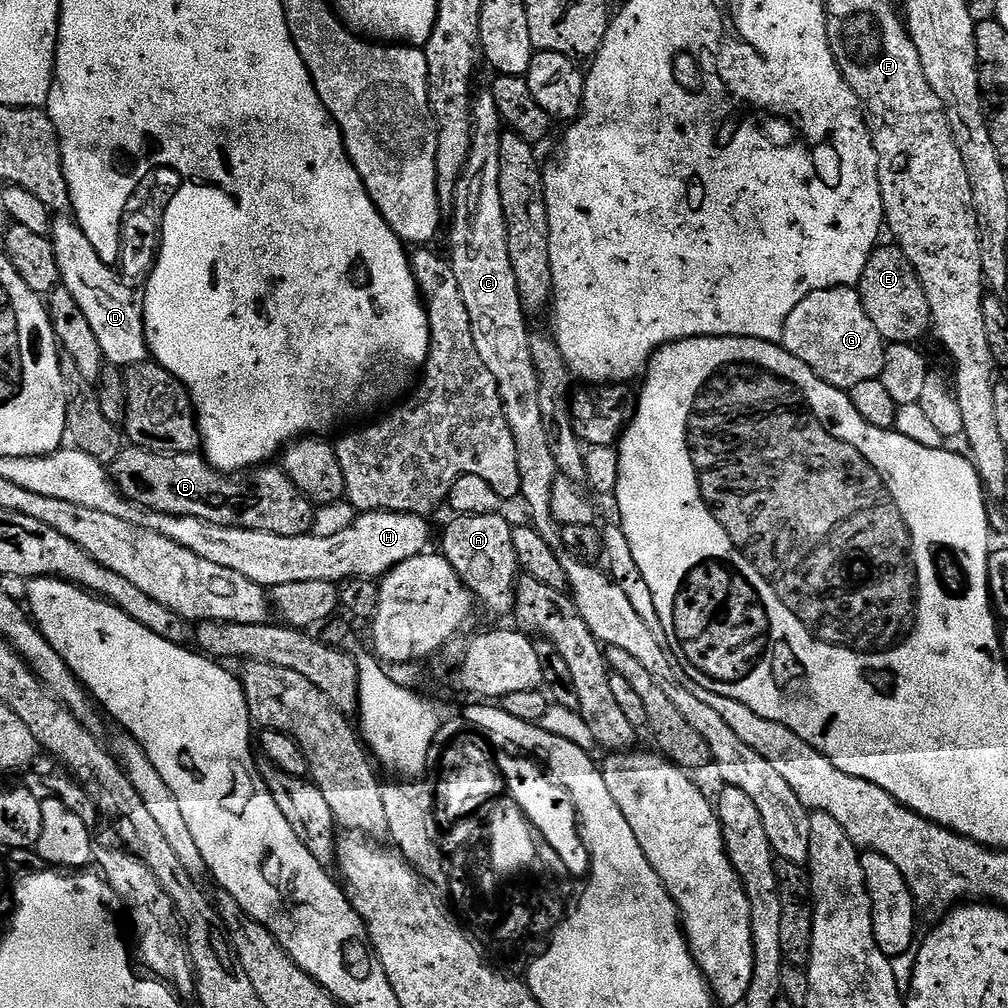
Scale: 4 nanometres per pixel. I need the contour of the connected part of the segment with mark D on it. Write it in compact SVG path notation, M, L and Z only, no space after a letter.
M60 214L52 221L50 239L60 270L60 284L74 296L74 301L89 319L90 327L101 347L105 361L121 370L149 359L148 335L144 332L144 312L138 310L135 291L116 277L117 269L98 258L98 250L90 246L86 234L68 214Z

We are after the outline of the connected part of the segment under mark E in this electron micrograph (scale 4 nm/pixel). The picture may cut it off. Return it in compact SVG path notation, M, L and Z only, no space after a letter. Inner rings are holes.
M878 246L862 270L858 291L874 330L878 330L881 340L888 344L916 344L932 328L932 311L926 298L926 290L899 246L884 248Z

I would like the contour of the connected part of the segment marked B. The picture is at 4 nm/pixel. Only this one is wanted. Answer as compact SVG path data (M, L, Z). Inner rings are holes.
M124 446L118 454L115 461L110 464L110 475L118 485L119 492L124 495L131 503L140 505L141 508L149 512L161 512L162 514L170 514L171 516L189 516L190 518L202 518L211 524L217 524L223 528L249 528L250 530L258 530L259 532L269 532L270 534L278 534L286 538L294 538L295 536L307 536L312 531L312 521L314 513L314 505L302 494L302 490L298 490L298 486L294 486L294 482L290 480L288 475L284 473L283 467L268 468L272 466L257 466L247 469L244 472L219 472L217 468L213 468L203 455L196 452L152 452L148 448L138 448L135 446Z

